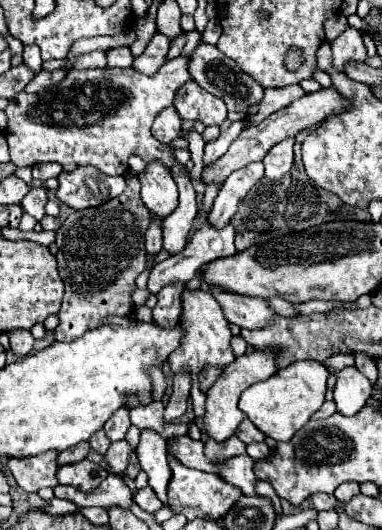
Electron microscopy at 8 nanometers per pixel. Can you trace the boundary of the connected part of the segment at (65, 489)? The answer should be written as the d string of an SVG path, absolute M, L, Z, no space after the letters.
M108 475L90 493L82 493L68 485L58 485L54 487L54 495L66 501L72 501L78 507L86 507L86 505L96 505L102 509L112 509L112 507L130 509L132 507L132 491L120 475Z

